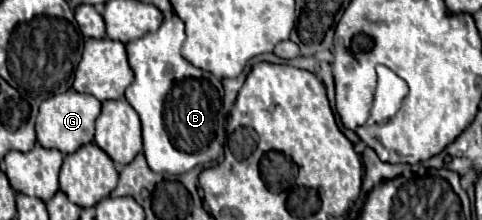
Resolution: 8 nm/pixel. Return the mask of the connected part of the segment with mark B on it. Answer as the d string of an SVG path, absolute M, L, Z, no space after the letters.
M172 16L162 22L162 26L156 32L150 32L138 40L132 40L126 44L128 62L134 70L134 82L126 88L126 100L130 106L138 112L142 120L142 138L144 138L144 154L148 160L148 166L154 172L172 172L182 174L192 170L198 164L212 162L218 158L218 154L224 148L226 140L226 114L222 106L222 82L196 66L192 66L182 54L182 44L186 40L184 34L184 22L178 16Z

